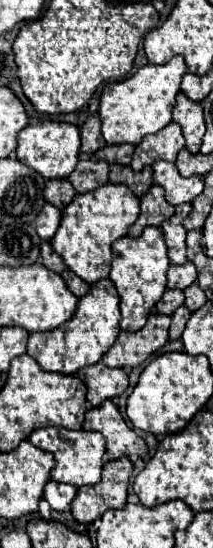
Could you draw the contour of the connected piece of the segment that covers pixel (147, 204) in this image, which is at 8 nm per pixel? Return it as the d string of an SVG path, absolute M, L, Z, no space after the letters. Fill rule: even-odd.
M151 185L151 189L141 197L141 213L137 221L129 227L129 235L131 237L141 235L147 225L161 227L161 223L169 219L173 211L175 207L165 203L165 189L161 185Z

